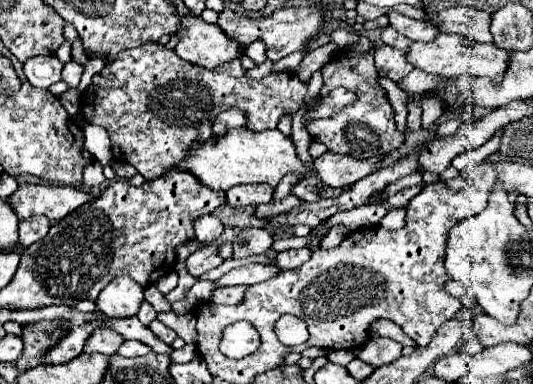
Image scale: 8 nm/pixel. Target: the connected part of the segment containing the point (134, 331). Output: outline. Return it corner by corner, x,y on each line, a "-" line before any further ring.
133,316
133,318
121,318
121,320
109,318
107,322
97,320
97,324
99,324
99,326
111,326
111,328
117,330
125,340
139,340
139,342
151,346
153,352
159,352
159,354
171,354
171,352
173,352
173,348
171,348
169,344
161,342
147,326
143,326
143,324
139,322
137,316

